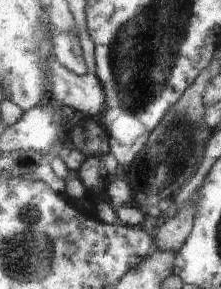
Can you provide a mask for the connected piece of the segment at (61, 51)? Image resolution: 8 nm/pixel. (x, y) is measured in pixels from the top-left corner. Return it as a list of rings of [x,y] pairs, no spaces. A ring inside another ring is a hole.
[[[54,28],[53,41],[56,44],[56,55],[61,64],[71,69],[76,75],[88,75],[88,62],[84,56],[84,48],[76,35],[68,35]]]

